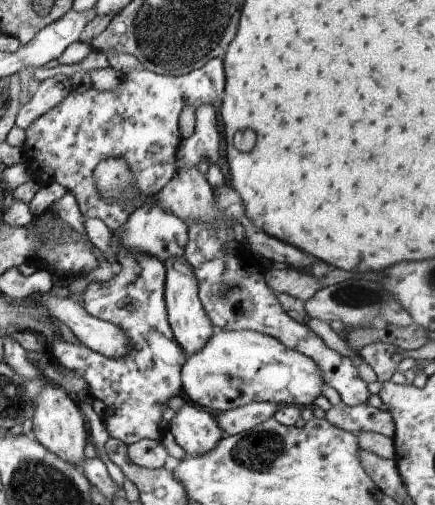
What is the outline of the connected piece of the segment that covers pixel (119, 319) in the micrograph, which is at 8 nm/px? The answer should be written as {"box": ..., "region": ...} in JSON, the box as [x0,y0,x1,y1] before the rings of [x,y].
{"box":[51,250,186,444],"region":[[[120,250],[117,253],[117,261],[121,265],[121,271],[113,276],[105,285],[94,282],[86,286],[81,294],[80,304],[83,309],[93,317],[105,320],[121,328],[130,342],[130,351],[118,358],[108,358],[102,353],[93,351],[83,342],[72,338],[68,333],[59,329],[51,341],[53,359],[61,366],[75,370],[81,374],[88,383],[88,395],[90,399],[101,399],[106,407],[101,415],[102,421],[111,438],[120,439],[129,444],[149,438],[151,441],[162,440],[164,432],[159,428],[161,413],[168,407],[168,399],[175,396],[183,396],[181,370],[186,360],[186,353],[174,338],[166,303],[164,300],[164,279],[166,278],[165,263],[149,254],[132,254]]]}

